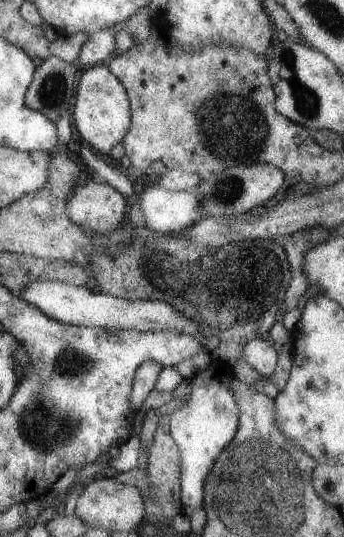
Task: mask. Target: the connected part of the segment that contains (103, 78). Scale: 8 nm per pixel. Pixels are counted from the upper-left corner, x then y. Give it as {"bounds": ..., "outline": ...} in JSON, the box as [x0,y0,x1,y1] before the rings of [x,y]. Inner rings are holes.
{"bounds":[74,63,131,154],"outline":[[[105,63],[82,69],[77,82],[74,124],[83,141],[100,153],[109,154],[112,147],[126,136],[131,125],[131,104],[128,94]]]}

